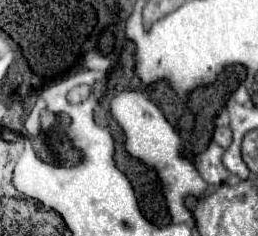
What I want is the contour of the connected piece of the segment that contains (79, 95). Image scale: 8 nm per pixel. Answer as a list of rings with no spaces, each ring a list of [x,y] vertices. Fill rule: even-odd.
[[[80,85],[80,87],[76,87],[76,89],[72,89],[72,91],[68,93],[68,101],[70,101],[70,103],[80,103],[80,101],[84,101],[90,93],[92,93],[92,87],[90,87],[90,85]]]

